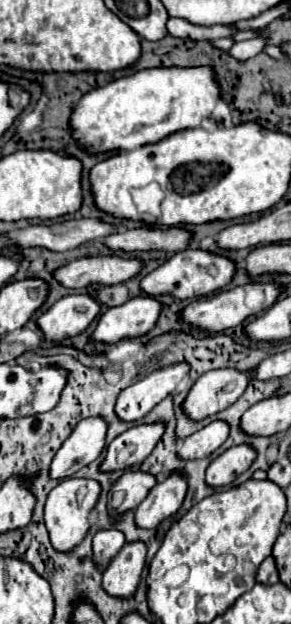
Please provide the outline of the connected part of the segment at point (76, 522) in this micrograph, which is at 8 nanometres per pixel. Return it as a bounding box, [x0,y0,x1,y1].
[45,477,101,551]

